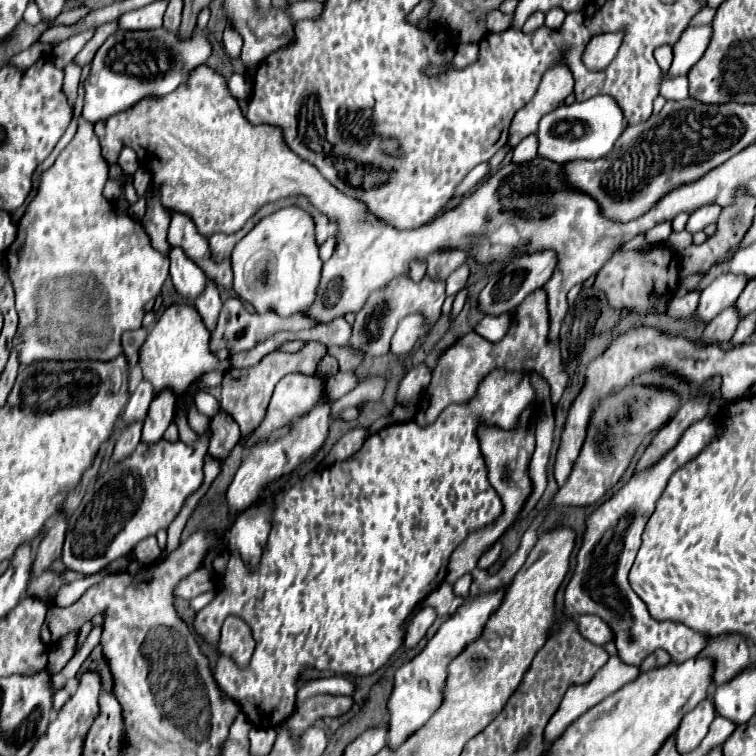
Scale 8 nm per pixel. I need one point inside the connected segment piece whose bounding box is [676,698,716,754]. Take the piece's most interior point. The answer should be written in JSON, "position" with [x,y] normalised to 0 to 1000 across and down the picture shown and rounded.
{"position":[918,959]}

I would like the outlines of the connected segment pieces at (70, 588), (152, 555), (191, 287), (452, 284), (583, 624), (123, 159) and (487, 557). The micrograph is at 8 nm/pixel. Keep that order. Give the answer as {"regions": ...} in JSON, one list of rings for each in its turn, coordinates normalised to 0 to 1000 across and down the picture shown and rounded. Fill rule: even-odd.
{"regions":[[[[130,759],[130,765],[114,765],[114,767],[101,767],[101,770],[95,770],[95,772],[87,772],[87,775],[82,775],[79,780],[77,780],[77,786],[74,786],[74,799],[77,802],[93,802],[93,799],[98,799],[122,772],[127,772],[127,770],[132,770],[138,762],[132,762]]],[[[196,709],[196,712],[185,714],[185,717],[180,720],[180,725],[177,725],[175,730],[169,730],[169,733],[175,733],[177,741],[183,741],[183,743],[188,743],[188,746],[201,746],[201,743],[206,743],[206,741],[212,738],[212,730],[214,730],[214,728],[209,725],[206,709]]],[[[228,328],[225,333],[225,368],[233,386],[249,399],[257,399],[270,386],[275,373],[272,362],[259,352],[257,344],[246,339],[241,328]]],[[[614,349],[603,360],[598,360],[595,368],[590,370],[590,389],[601,392],[606,384],[611,384],[614,376],[616,376],[616,368],[619,368],[619,352]]],[[[765,815],[762,817],[765,823],[765,833],[767,839],[780,847],[783,852],[791,852],[791,854],[799,854],[804,847],[810,847],[810,833],[804,831],[804,825],[791,817],[791,815]]],[[[169,194],[164,196],[168,197],[160,198],[155,216],[161,222],[161,225],[167,228],[167,230],[176,233],[185,220],[183,209],[177,198],[171,197]]],[[[656,714],[638,735],[635,735],[635,741],[632,741],[632,751],[638,751],[638,754],[643,754],[648,746],[653,746],[656,741],[659,741],[659,735],[661,735],[661,728],[664,728],[664,714]]]]}

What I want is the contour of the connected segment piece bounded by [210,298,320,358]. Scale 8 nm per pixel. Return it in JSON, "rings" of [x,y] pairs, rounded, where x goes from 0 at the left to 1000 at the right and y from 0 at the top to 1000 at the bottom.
{"rings":[[[302,394],[296,399],[296,405],[294,405],[294,413],[291,413],[286,437],[283,437],[280,450],[278,450],[278,460],[291,474],[302,474],[302,471],[307,471],[312,466],[336,460],[339,455],[349,452],[354,444],[360,444],[365,439],[397,439],[397,437],[410,437],[410,434],[415,434],[421,429],[423,426],[418,421],[407,418],[407,415],[389,415],[389,418],[381,418],[381,421],[362,418],[360,413],[354,413],[354,415],[331,415],[315,394]]]}

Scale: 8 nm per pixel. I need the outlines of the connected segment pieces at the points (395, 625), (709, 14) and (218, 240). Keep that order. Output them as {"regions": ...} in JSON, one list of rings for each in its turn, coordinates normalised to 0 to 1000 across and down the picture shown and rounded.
{"regions":[[[[651,492],[651,495],[646,495],[638,503],[638,508],[632,513],[632,521],[630,521],[630,526],[624,532],[619,532],[619,534],[598,534],[598,537],[587,540],[574,561],[569,561],[563,566],[556,566],[550,558],[540,558],[540,561],[529,561],[529,563],[508,563],[503,571],[492,574],[466,606],[460,606],[455,611],[442,611],[442,614],[431,616],[429,622],[423,622],[421,627],[413,624],[402,635],[389,640],[384,648],[373,648],[365,656],[362,690],[360,690],[360,701],[357,701],[354,717],[349,722],[349,733],[347,733],[344,749],[331,759],[323,751],[323,746],[310,733],[304,733],[302,751],[296,754],[296,759],[291,759],[291,765],[286,765],[286,772],[291,778],[291,791],[286,788],[272,804],[267,804],[259,812],[257,831],[259,831],[262,839],[270,841],[272,849],[280,849],[280,852],[288,849],[294,823],[296,823],[296,817],[302,812],[317,815],[331,828],[331,833],[336,839],[339,860],[336,860],[333,876],[331,876],[331,881],[325,886],[315,884],[304,870],[291,868],[291,873],[288,873],[288,878],[283,884],[283,894],[286,894],[288,905],[294,907],[294,913],[299,913],[299,918],[312,923],[317,931],[323,926],[328,926],[328,923],[336,923],[349,942],[368,939],[370,947],[381,950],[389,942],[392,897],[399,889],[399,881],[415,881],[421,886],[442,884],[442,889],[447,889],[447,892],[468,892],[468,894],[487,894],[487,892],[497,889],[519,868],[519,862],[532,852],[529,823],[558,796],[558,791],[563,791],[590,765],[590,757],[593,757],[590,751],[593,751],[595,733],[616,714],[619,706],[648,696],[651,690],[656,690],[664,683],[664,675],[667,675],[664,661],[656,653],[656,648],[651,646],[651,640],[646,640],[643,611],[640,611],[640,603],[635,601],[635,587],[632,587],[632,579],[630,579],[632,558],[653,558],[656,563],[675,569],[685,558],[685,550],[688,550],[693,534],[704,534],[706,526],[709,524],[706,524],[706,516],[704,516],[704,511],[698,505],[698,495]]],[[[934,8],[923,19],[921,19],[921,21],[918,21],[914,25],[911,33],[917,34],[917,33],[938,32],[942,29],[946,17],[947,12]]],[[[328,291],[325,294],[325,299],[320,302],[320,307],[312,307],[312,310],[307,310],[307,312],[296,312],[296,310],[283,310],[283,312],[278,312],[278,331],[280,331],[280,344],[283,347],[294,347],[294,344],[302,344],[304,339],[307,339],[307,328],[312,325],[312,320],[317,317],[317,315],[323,315],[323,310],[325,307],[331,307],[333,302],[336,302],[336,296],[339,294],[333,294],[333,291]]]]}

